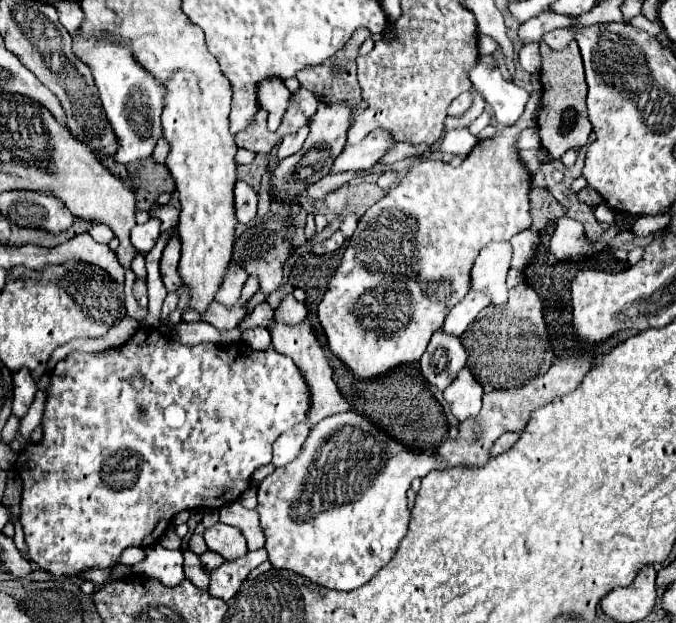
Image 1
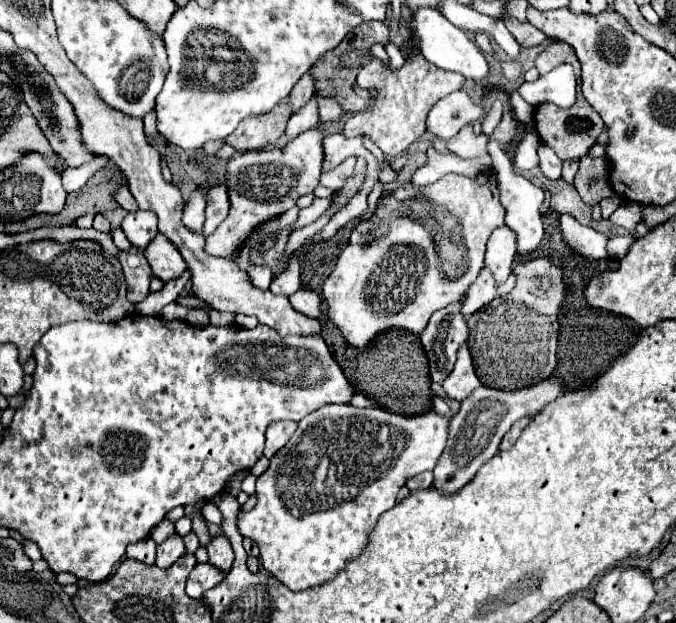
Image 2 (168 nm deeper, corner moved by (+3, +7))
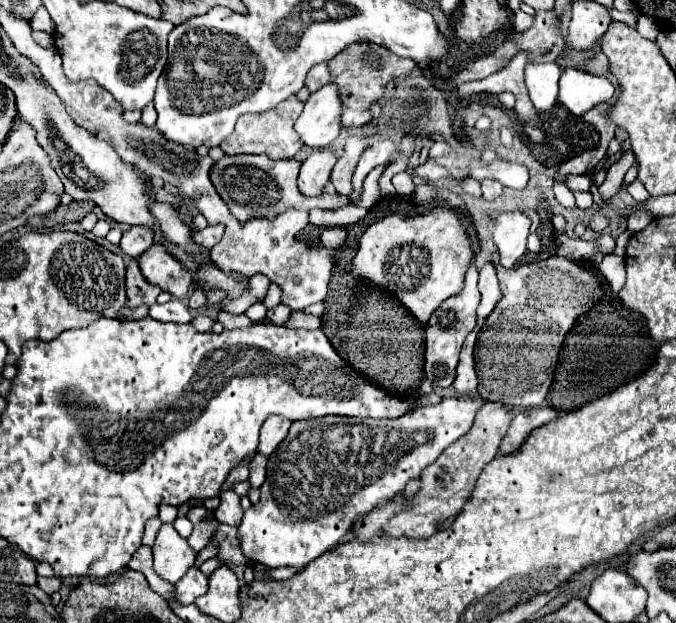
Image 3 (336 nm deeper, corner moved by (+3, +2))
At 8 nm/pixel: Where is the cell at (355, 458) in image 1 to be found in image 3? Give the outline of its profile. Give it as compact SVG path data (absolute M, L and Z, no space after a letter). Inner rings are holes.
M460 395L460 397L448 397L444 399L442 403L438 405L424 405L422 409L416 409L404 417L398 417L398 419L358 419L358 417L340 417L340 415L328 415L328 417L320 417L320 419L304 419L304 421L294 421L292 427L290 427L290 433L284 437L284 441L274 449L274 453L268 457L268 465L266 465L266 481L262 485L262 493L260 493L260 501L256 505L252 505L250 509L244 511L244 517L242 517L242 523L238 525L238 537L240 537L240 545L242 545L242 551L254 559L254 561L260 561L262 565L266 567L296 567L296 569L302 569L306 567L310 561L314 561L316 557L320 557L322 553L338 547L340 543L344 543L352 533L352 521L360 515L366 515L368 511L372 511L376 505L384 503L384 501L390 501L394 499L396 495L400 495L406 487L406 483L410 479L416 479L420 477L420 473L430 465L434 463L440 453L456 441L456 437L462 437L474 423L474 417L480 409L480 405L484 405L484 399L478 397L478 395Z

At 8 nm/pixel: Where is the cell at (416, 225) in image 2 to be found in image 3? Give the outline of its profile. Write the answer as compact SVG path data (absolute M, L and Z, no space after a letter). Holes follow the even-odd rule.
M440 205L426 215L386 215L374 221L360 239L360 247L352 261L352 273L392 295L420 323L426 323L442 301L462 289L464 271L472 255L460 213Z

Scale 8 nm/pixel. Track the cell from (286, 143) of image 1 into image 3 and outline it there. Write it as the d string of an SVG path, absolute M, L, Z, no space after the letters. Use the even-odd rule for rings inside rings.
M334 83L324 85L304 105L296 121L296 131L306 145L322 145L328 147L340 135L340 113L342 113L340 91Z

